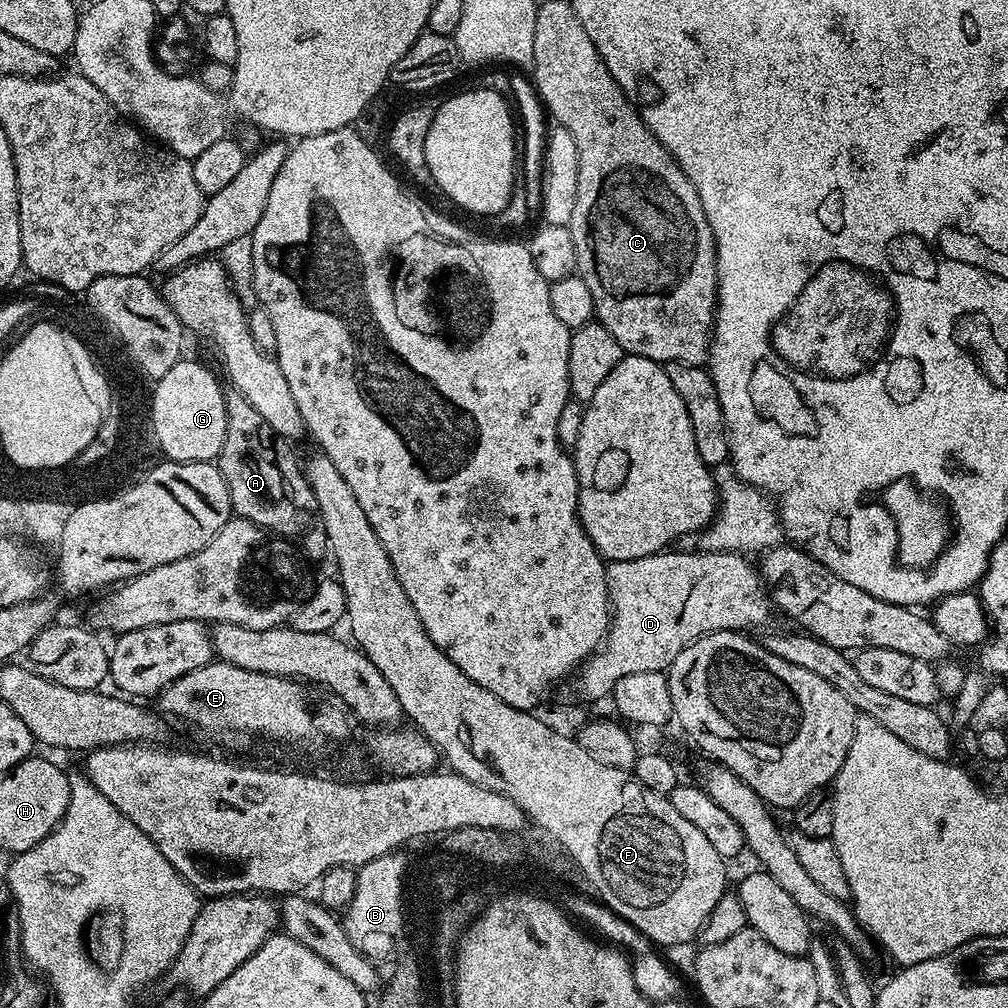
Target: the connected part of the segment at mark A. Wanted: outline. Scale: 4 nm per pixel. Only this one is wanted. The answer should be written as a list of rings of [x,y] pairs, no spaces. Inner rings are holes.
[[[232,390],[227,393],[226,399],[228,402],[226,438],[222,442],[218,467],[230,490],[233,513],[241,520],[249,520],[260,528],[265,528],[274,536],[282,536],[285,540],[291,540],[309,561],[316,562],[323,552],[325,555],[329,551],[328,539],[318,510],[318,502],[314,498],[314,490],[308,484],[308,479],[304,477],[301,461],[296,461],[296,456],[292,453],[293,445],[274,430],[270,430],[262,414],[258,414],[258,410],[254,410],[254,406],[250,406],[250,402],[242,398],[242,394]]]

